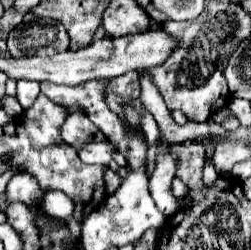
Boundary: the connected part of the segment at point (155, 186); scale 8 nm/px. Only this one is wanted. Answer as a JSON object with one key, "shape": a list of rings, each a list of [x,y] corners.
{"shape":[[[165,151],[157,155],[157,167],[149,179],[149,191],[153,201],[157,203],[159,211],[163,215],[173,215],[181,207],[177,205],[173,193],[171,193],[171,183],[175,177],[175,157]]]}

